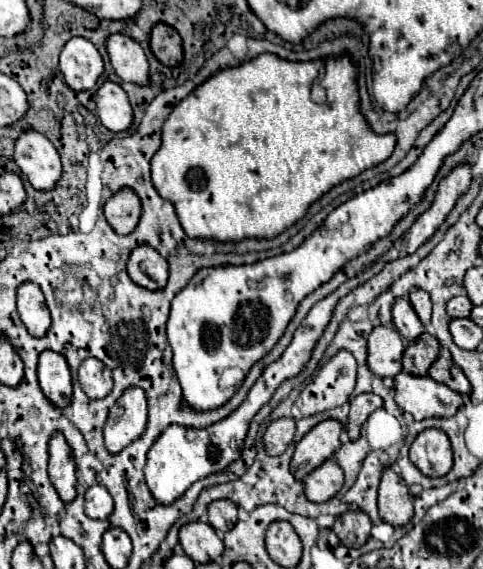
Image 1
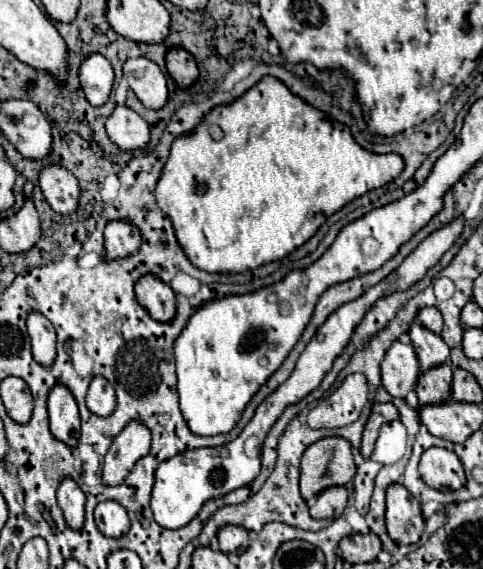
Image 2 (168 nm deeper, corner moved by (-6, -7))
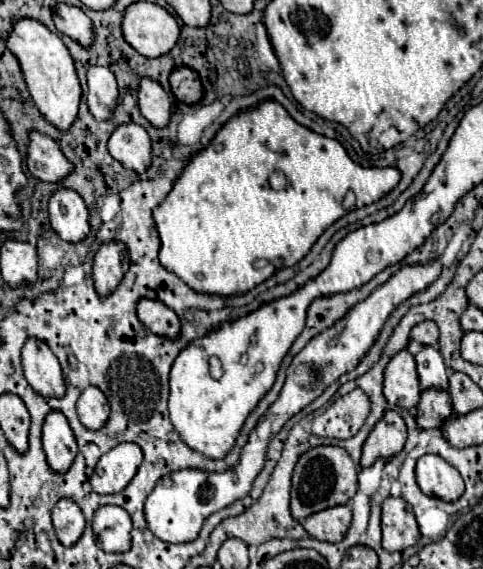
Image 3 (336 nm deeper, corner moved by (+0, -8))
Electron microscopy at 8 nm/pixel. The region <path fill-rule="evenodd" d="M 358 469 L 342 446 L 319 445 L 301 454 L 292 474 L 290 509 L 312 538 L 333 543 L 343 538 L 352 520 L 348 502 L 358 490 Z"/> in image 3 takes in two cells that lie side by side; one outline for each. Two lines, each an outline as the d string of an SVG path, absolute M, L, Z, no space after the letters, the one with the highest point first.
M319 445L307 450L298 459L292 474L290 489L290 509L295 520L331 508L339 504L348 504L358 490L357 471L359 466L353 462L347 450L342 446Z
M339 504L324 508L320 512L310 514L301 521L303 528L312 538L317 540L340 541L352 520L351 508L348 504Z

